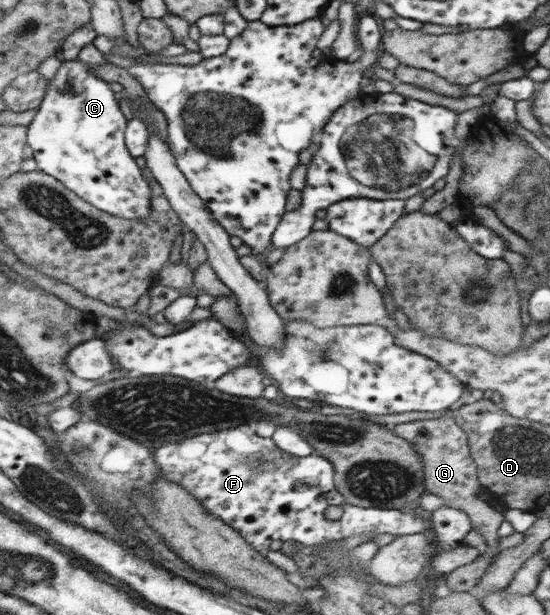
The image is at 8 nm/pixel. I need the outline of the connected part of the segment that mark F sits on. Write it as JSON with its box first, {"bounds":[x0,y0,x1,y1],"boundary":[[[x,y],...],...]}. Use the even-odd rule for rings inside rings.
{"bounds":[153,425,427,552],"boundary":[[[241,425],[235,428],[203,433],[187,439],[160,443],[153,453],[154,460],[161,474],[169,481],[180,485],[185,491],[194,495],[208,513],[219,518],[223,523],[239,531],[243,539],[258,552],[265,552],[272,541],[298,541],[304,546],[321,545],[341,539],[356,538],[369,540],[375,534],[413,535],[425,532],[427,525],[413,512],[405,514],[401,510],[379,508],[357,508],[350,506],[337,491],[334,483],[334,465],[317,453],[305,457],[295,457],[279,449],[272,438],[257,436],[255,426]],[[329,505],[343,509],[340,519],[329,520],[325,511]]]}

